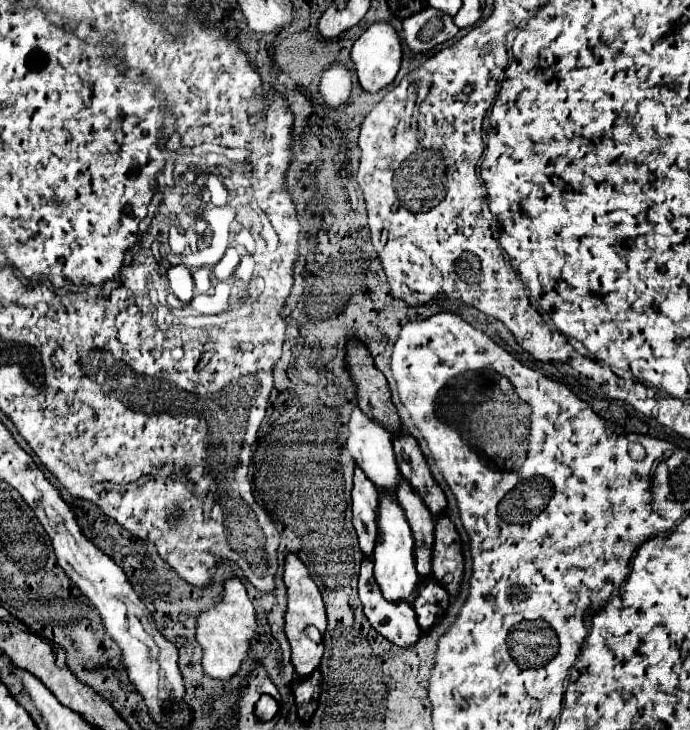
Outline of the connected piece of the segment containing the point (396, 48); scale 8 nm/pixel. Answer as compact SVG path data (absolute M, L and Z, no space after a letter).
M385 22L371 24L355 40L355 44L351 48L351 60L355 64L355 74L357 74L359 86L365 92L379 92L381 88L389 86L395 80L397 70L401 66L401 42L399 42L397 32L389 24L385 24Z

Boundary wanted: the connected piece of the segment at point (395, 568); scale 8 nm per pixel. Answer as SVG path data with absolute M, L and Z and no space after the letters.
M379 496L379 510L377 510L377 544L373 550L375 562L375 580L381 586L381 592L387 600L407 600L413 602L415 588L419 582L413 558L413 534L409 522L405 520L405 512L401 512L397 500L389 500L389 496Z

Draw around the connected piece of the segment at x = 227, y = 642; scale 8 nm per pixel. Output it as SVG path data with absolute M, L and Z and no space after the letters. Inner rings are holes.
M229 576L223 582L223 596L213 602L211 608L199 612L195 622L195 638L203 650L203 672L213 678L231 678L249 650L249 640L255 638L255 608L247 596L245 586L237 576Z

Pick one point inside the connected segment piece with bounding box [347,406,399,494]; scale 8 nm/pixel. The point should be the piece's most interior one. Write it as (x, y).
(368, 443)

